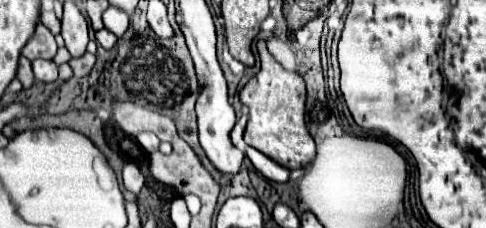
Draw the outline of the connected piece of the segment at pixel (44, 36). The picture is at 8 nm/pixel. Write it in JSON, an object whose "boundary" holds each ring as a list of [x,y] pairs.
{"boundary":[[[38,22],[32,40],[22,50],[22,56],[26,56],[28,60],[36,60],[36,58],[50,58],[52,60],[54,54],[56,54],[56,40],[50,34],[50,30]]]}

